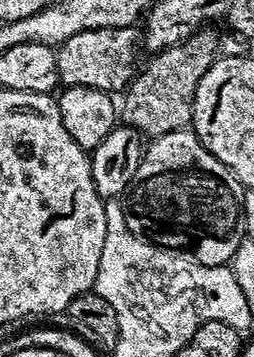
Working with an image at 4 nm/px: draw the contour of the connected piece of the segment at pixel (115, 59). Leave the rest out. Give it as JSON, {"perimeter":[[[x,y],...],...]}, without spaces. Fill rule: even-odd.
{"perimeter":[[[127,26],[75,32],[75,36],[55,50],[60,85],[82,86],[106,92],[124,91],[135,77],[133,65],[137,62],[137,46],[139,50],[139,34],[135,31],[133,26]]]}

